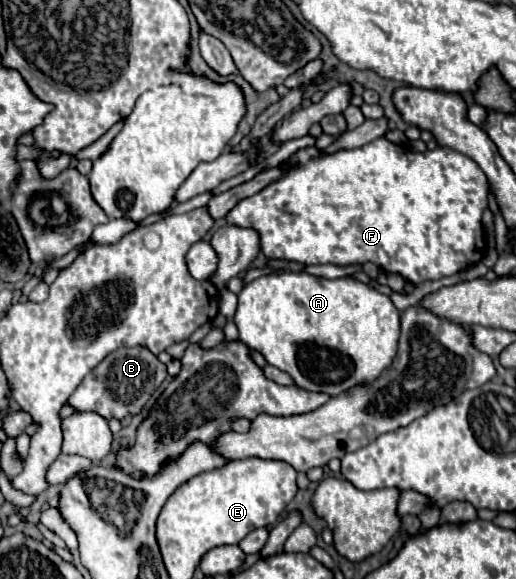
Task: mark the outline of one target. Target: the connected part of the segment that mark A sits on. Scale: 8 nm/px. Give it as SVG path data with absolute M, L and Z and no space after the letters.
M305 272L271 274L249 282L239 294L233 322L237 324L239 340L261 352L271 366L287 372L295 386L309 392L325 392L329 396L343 394L353 386L361 386L361 382L373 382L373 378L393 362L401 332L399 310L389 296L353 278L327 280Z

